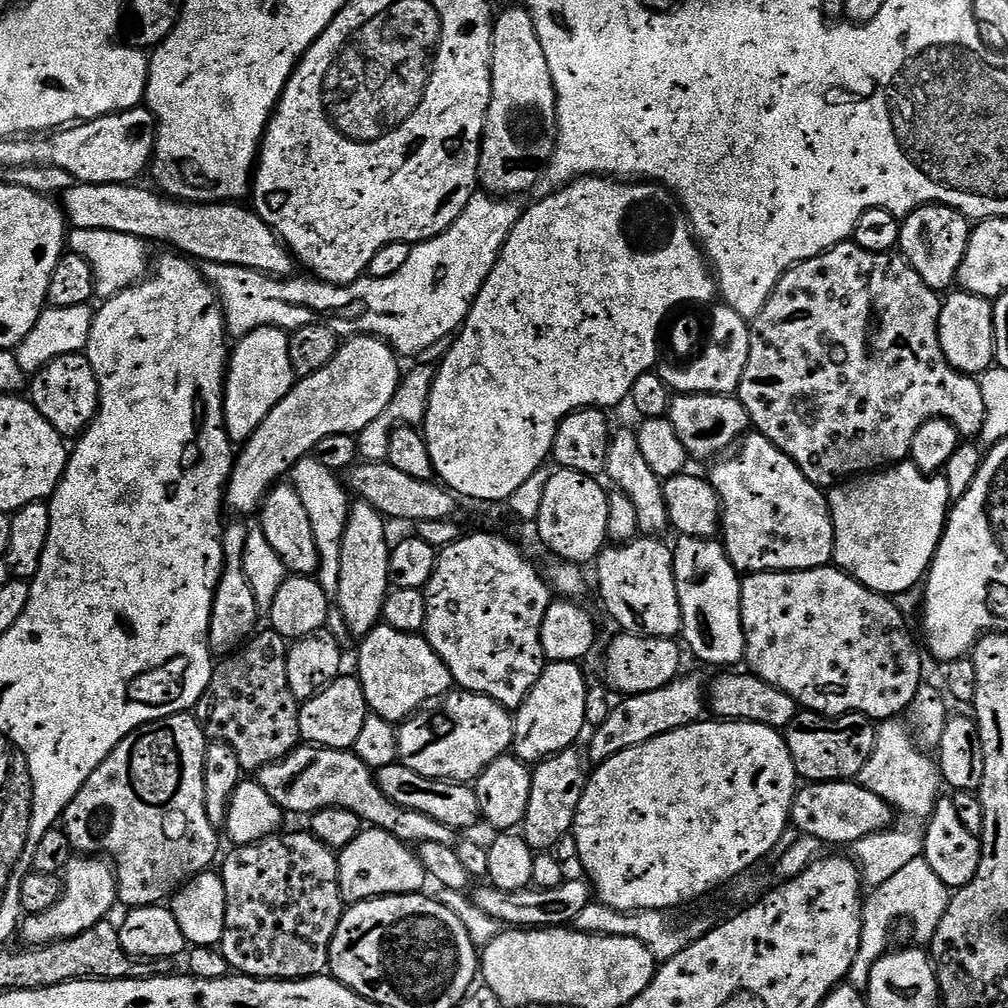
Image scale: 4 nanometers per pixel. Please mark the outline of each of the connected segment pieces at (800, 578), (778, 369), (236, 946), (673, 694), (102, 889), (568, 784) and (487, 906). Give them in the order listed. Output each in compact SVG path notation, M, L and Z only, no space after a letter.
M835 566L811 568L805 572L753 572L743 577L740 586L740 609L742 610L742 626L744 627L744 660L746 661L746 664L749 664L749 666L752 667L749 668L751 675L757 676L758 679L764 680L770 686L774 686L786 694L790 694L790 698L794 698L801 709L809 712L818 712L821 716L847 716L849 712L860 712L863 716L870 717L873 722L891 721L893 718L896 718L896 715L898 715L899 712L907 713L909 709L911 709L914 698L918 694L922 681L925 679L924 664L920 661L921 645L918 643L918 640L918 645L916 645L916 640L912 637L912 632L908 629L908 624L904 621L904 616L900 613L900 608L896 603L897 601L895 599L884 596L880 592L871 592L865 584L860 584L853 576L849 576L847 572L841 572L840 569Z
M854 242L835 244L827 252L809 260L803 260L785 272L776 283L776 289L770 294L766 306L751 321L750 358L746 358L746 370L738 389L738 399L748 411L751 427L764 436L778 450L782 450L806 474L806 478L821 490L827 490L851 477L853 474L871 474L903 461L910 452L910 441L914 434L928 420L948 420L961 437L976 438L984 431L986 402L982 402L982 390L977 377L966 376L956 371L954 366L942 354L940 345L940 306L942 300L932 291L918 273L909 266L907 260L892 252L867 252Z
M311 831L284 835L267 836L258 844L233 847L222 869L226 922L218 947L227 958L229 969L242 976L253 976L257 982L303 982L311 976L325 975L329 971L332 939L346 911L340 893L337 853Z
M684 674L662 686L662 690L650 690L646 694L629 696L619 702L621 704L597 726L592 736L592 745L586 751L586 756L593 765L614 758L614 754L622 754L622 750L642 746L650 742L650 738L658 738L670 730L697 723L705 715L703 712L706 712L706 684L696 676Z
M76 858L68 865L62 876L64 893L58 903L50 910L37 916L28 916L22 924L23 943L28 946L57 944L59 940L69 940L90 926L105 923L108 911L117 907L116 873L111 863L100 858Z
M576 750L560 752L549 760L540 761L531 769L530 802L526 806L522 835L533 853L547 853L563 836L567 837L571 833L574 814L578 810L578 802L582 802L584 787L590 775L589 769L584 769L585 757L581 753L580 756Z
M565 879L557 888L543 890L528 890L523 894L505 894L497 892L491 886L483 886L476 893L471 893L470 899L490 918L500 921L501 925L511 926L516 930L529 928L559 928L571 925L586 910L588 904L593 903L594 893L587 879Z

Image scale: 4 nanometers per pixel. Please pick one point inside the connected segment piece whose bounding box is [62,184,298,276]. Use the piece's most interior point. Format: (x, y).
(216, 232)

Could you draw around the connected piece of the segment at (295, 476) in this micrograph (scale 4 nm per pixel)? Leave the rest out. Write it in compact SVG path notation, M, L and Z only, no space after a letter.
M309 454L296 463L290 473L291 483L302 498L302 506L306 506L306 514L310 514L310 526L314 530L314 538L318 542L320 559L322 561L319 579L325 585L334 586L340 581L340 547L344 537L344 527L348 525L348 510L350 507L349 493L339 484L337 473L326 470L315 455Z

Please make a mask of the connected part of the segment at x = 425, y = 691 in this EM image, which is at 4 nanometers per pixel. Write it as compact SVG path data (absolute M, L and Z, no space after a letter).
M381 622L359 644L358 679L366 694L366 702L373 713L391 724L399 725L421 708L453 691L454 681L450 670L423 635L394 630L389 624Z

